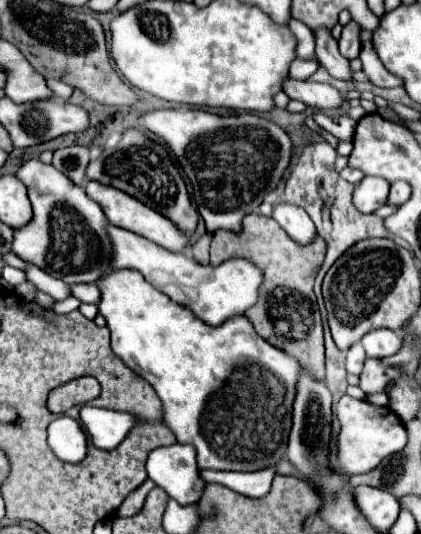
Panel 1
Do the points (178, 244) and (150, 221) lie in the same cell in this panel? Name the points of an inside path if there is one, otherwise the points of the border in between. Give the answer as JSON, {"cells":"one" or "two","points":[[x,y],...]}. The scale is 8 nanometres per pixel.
{"cells":"one","points":[[165,230]]}

